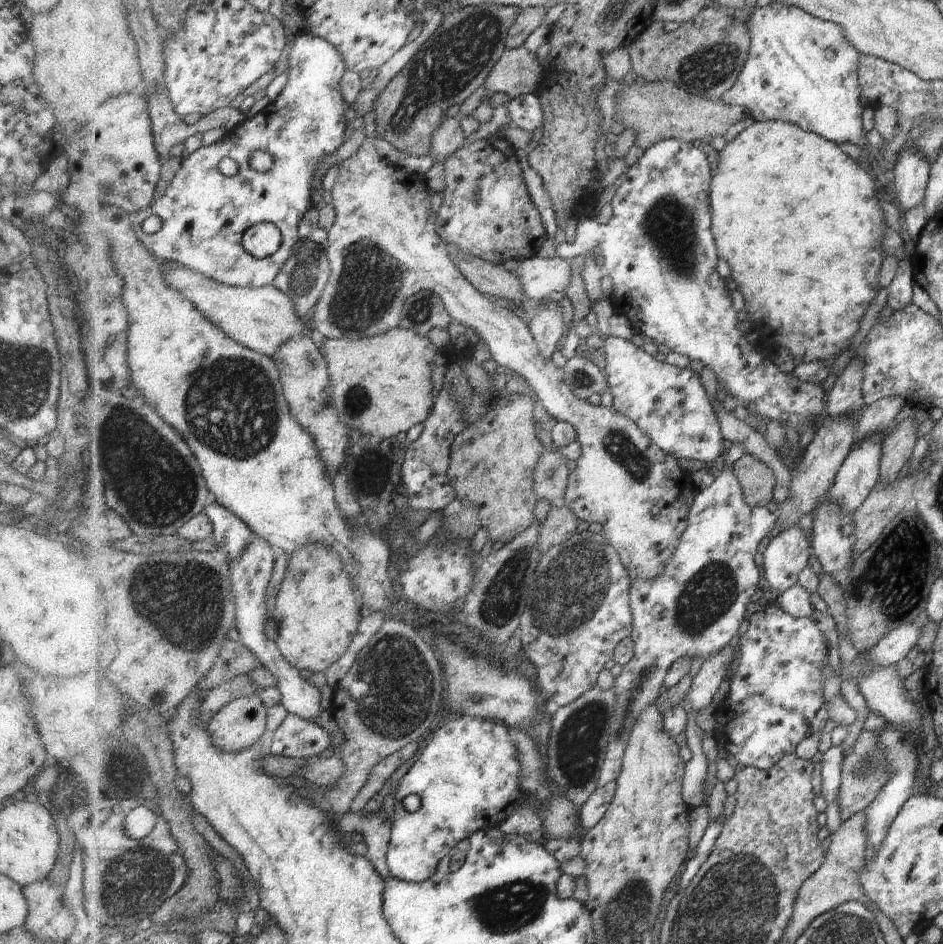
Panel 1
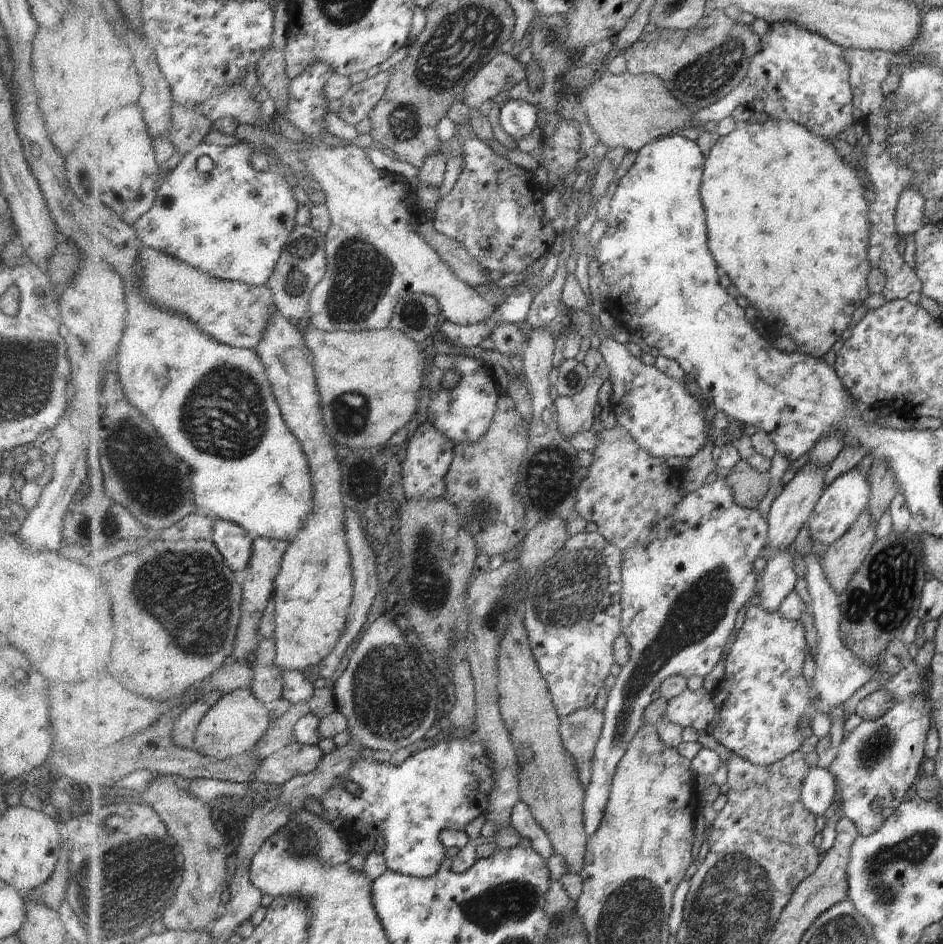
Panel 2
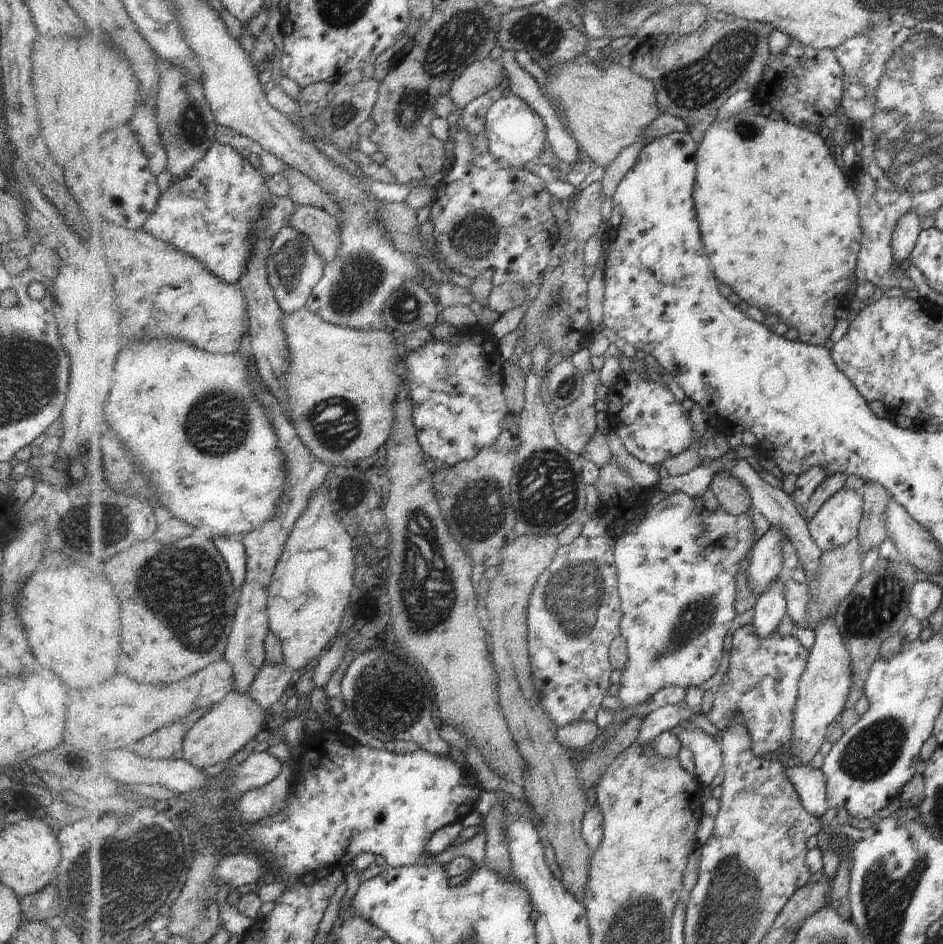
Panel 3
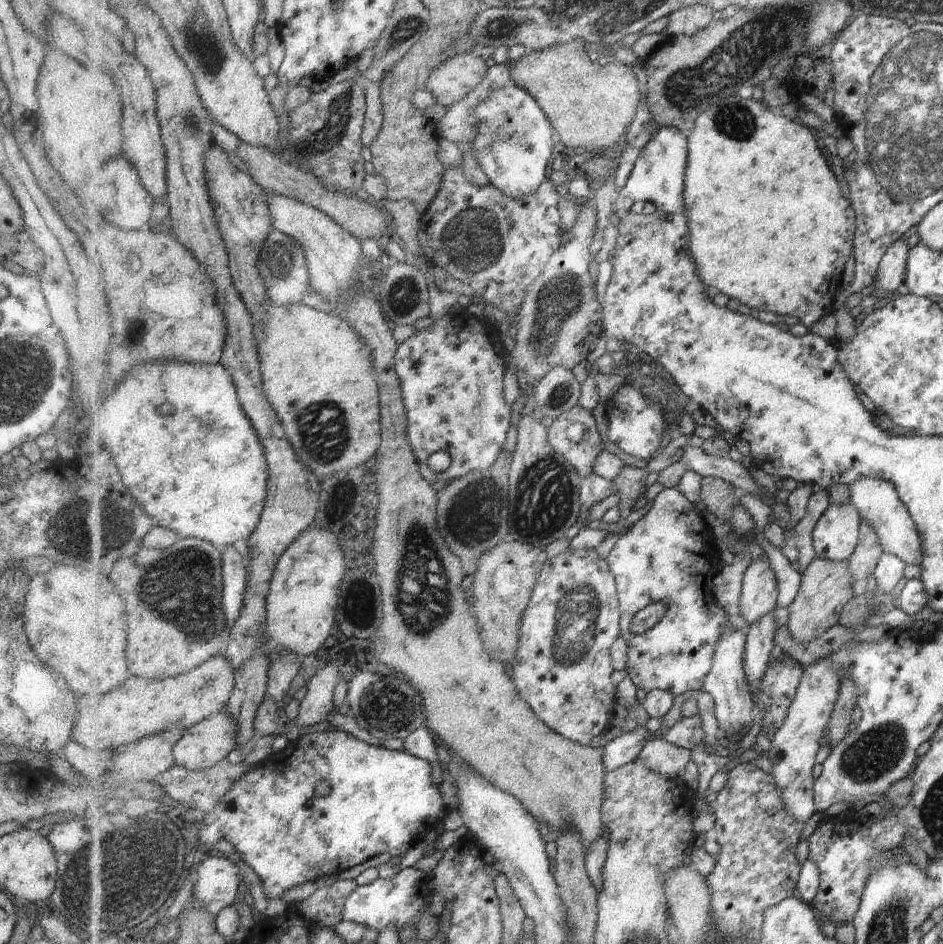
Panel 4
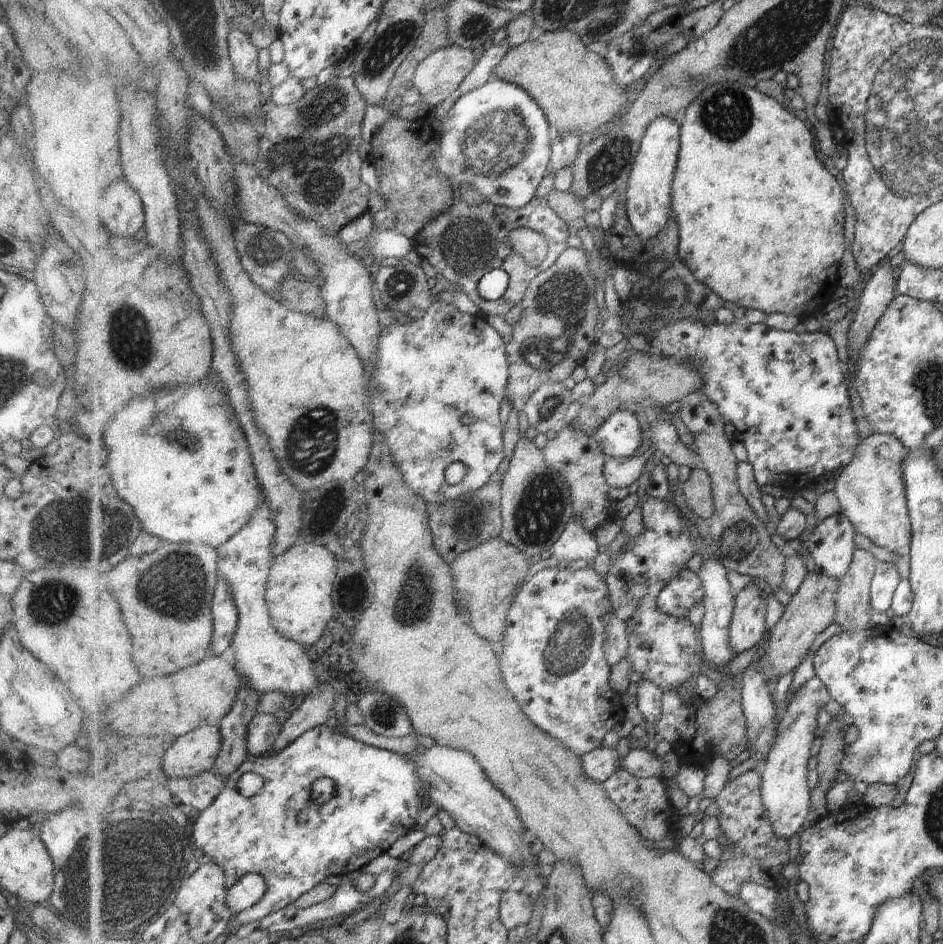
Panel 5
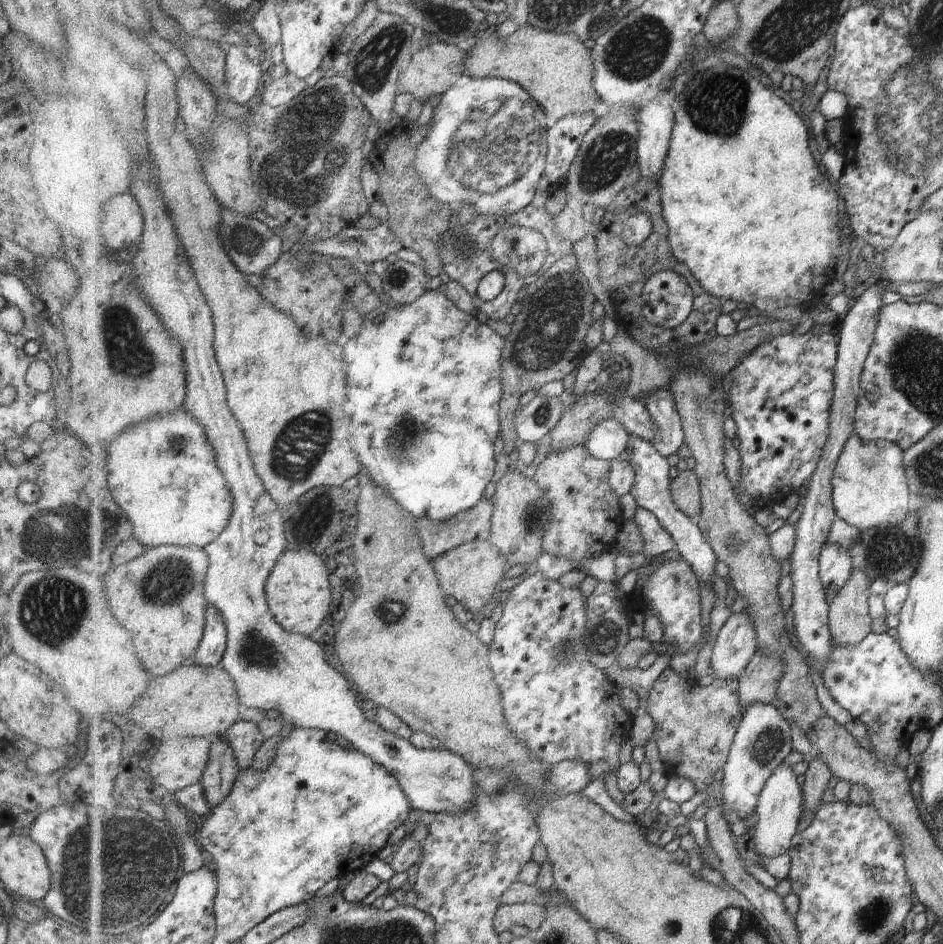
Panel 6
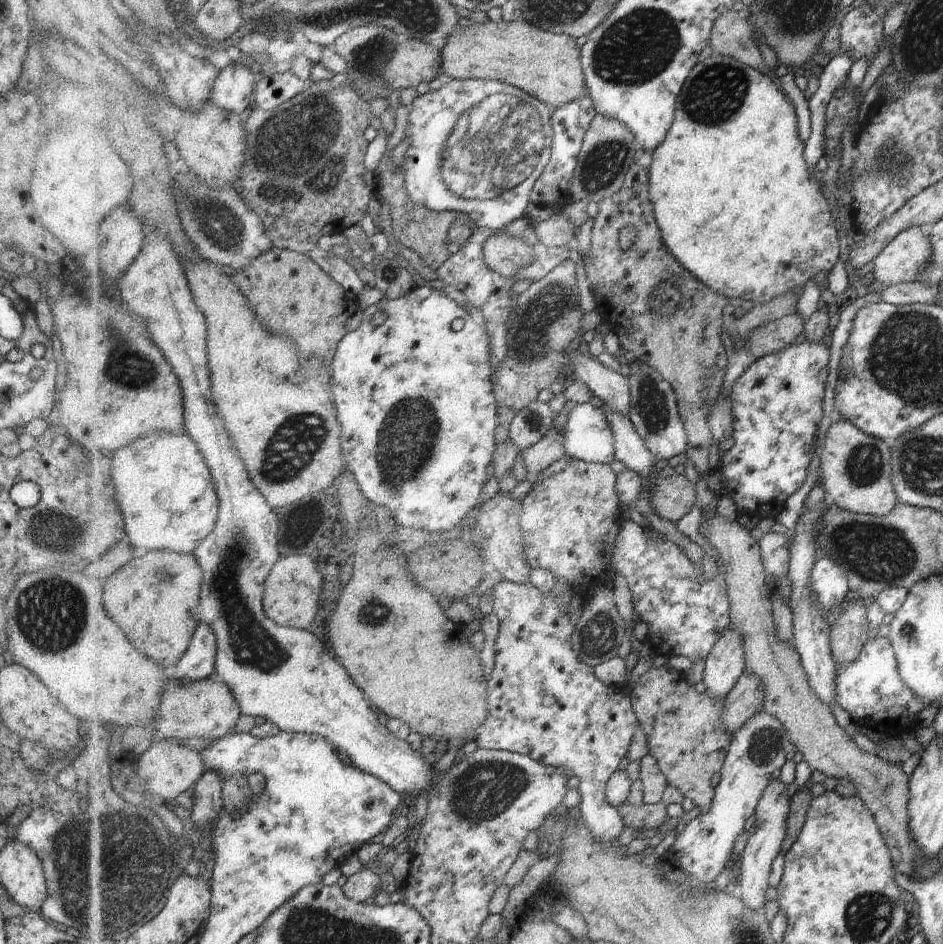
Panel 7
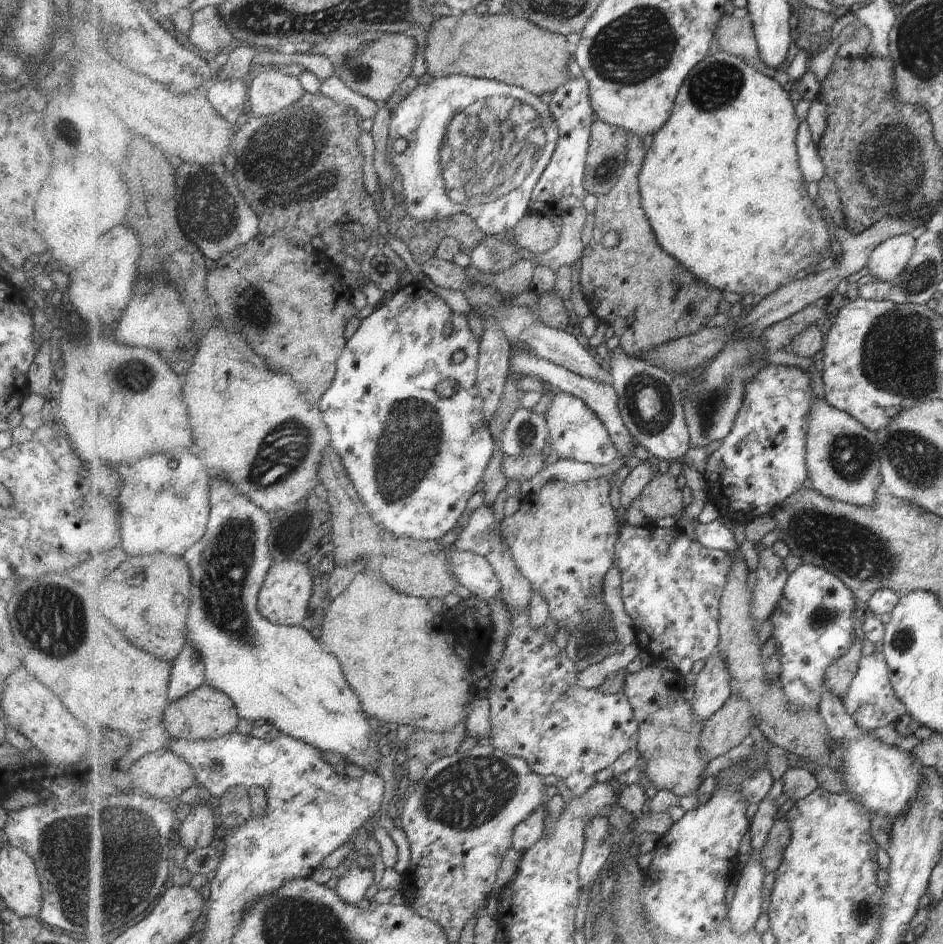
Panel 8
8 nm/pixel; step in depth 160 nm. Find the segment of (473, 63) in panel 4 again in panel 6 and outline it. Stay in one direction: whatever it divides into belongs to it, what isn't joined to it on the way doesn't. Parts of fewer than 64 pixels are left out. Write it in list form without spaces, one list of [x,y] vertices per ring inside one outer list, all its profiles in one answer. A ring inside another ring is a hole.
[[[433,41],[427,48],[419,49],[419,52],[412,54],[409,66],[401,72],[401,77],[398,78],[399,91],[411,94],[421,103],[429,102],[431,96],[445,94],[461,76],[465,75],[465,60],[467,60],[465,47]]]

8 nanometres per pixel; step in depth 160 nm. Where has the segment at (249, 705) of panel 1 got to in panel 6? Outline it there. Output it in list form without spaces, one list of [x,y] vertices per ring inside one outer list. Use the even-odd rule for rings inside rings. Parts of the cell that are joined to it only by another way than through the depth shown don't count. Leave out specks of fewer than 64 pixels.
[[[177,738],[163,741],[157,748],[157,754],[153,756],[149,766],[152,782],[167,789],[169,796],[201,783],[205,770],[208,769],[210,751],[212,750],[213,739],[210,738]]]

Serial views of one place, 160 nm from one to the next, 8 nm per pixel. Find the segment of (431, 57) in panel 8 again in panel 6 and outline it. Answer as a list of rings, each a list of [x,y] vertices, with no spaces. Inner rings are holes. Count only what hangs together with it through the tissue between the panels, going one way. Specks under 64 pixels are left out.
[[[526,24],[515,34],[501,38],[491,28],[465,48],[465,75],[481,79],[498,77],[519,84],[555,123],[569,114],[594,112],[601,101],[596,92],[592,52],[583,46],[577,34],[543,31]]]

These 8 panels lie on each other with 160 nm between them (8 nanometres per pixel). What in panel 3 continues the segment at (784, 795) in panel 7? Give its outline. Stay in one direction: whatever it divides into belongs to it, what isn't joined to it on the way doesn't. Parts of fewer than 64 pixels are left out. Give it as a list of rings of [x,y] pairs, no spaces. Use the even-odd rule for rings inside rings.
[[[824,618],[824,621],[821,621],[813,631],[815,642],[810,649],[808,669],[805,670],[800,682],[800,700],[796,704],[793,742],[790,742],[790,748],[786,749],[791,752],[789,756],[797,756],[805,765],[809,765],[825,744],[829,735],[828,729],[836,725],[839,714],[848,704],[854,681],[852,654],[848,646],[845,646],[842,634],[839,633],[836,619]]]

